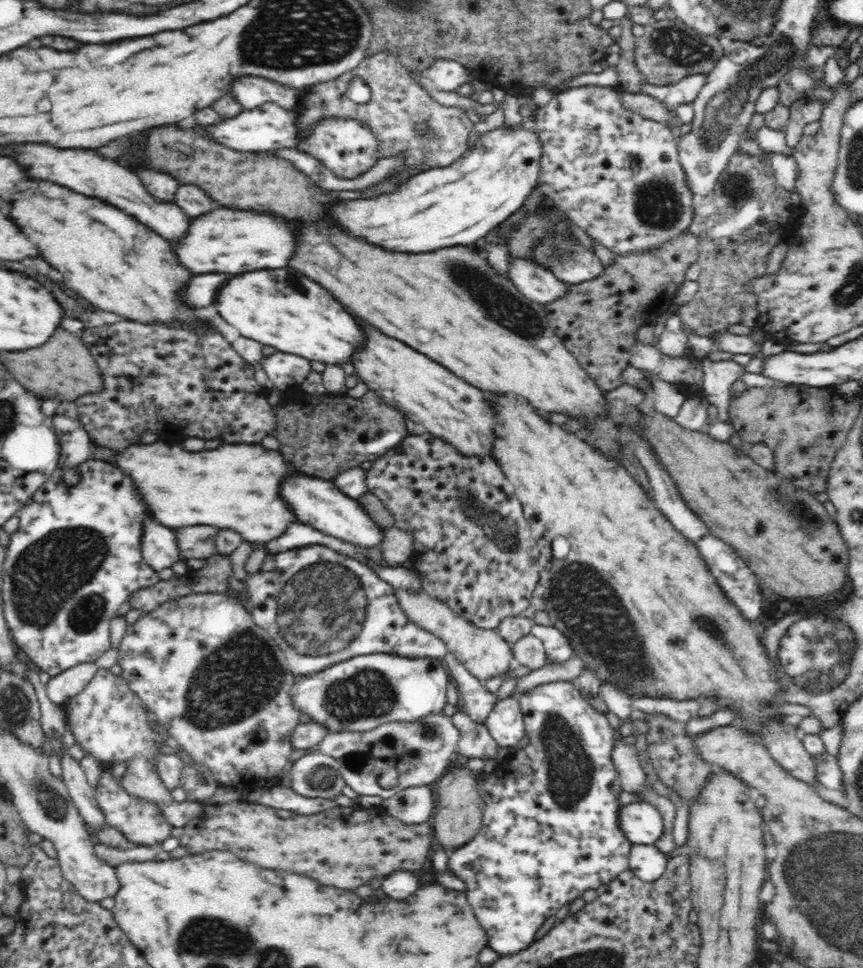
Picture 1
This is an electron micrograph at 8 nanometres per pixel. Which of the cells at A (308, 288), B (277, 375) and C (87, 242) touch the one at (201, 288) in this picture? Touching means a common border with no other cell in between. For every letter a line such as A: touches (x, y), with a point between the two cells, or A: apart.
A: touches (219, 290)
B: apart
C: touches (182, 294)

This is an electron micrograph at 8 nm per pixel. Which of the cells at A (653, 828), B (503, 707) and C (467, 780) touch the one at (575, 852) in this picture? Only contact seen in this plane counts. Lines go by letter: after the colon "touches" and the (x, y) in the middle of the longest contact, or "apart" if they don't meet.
A: touches (621, 828)
B: touches (522, 715)
C: touches (479, 826)

